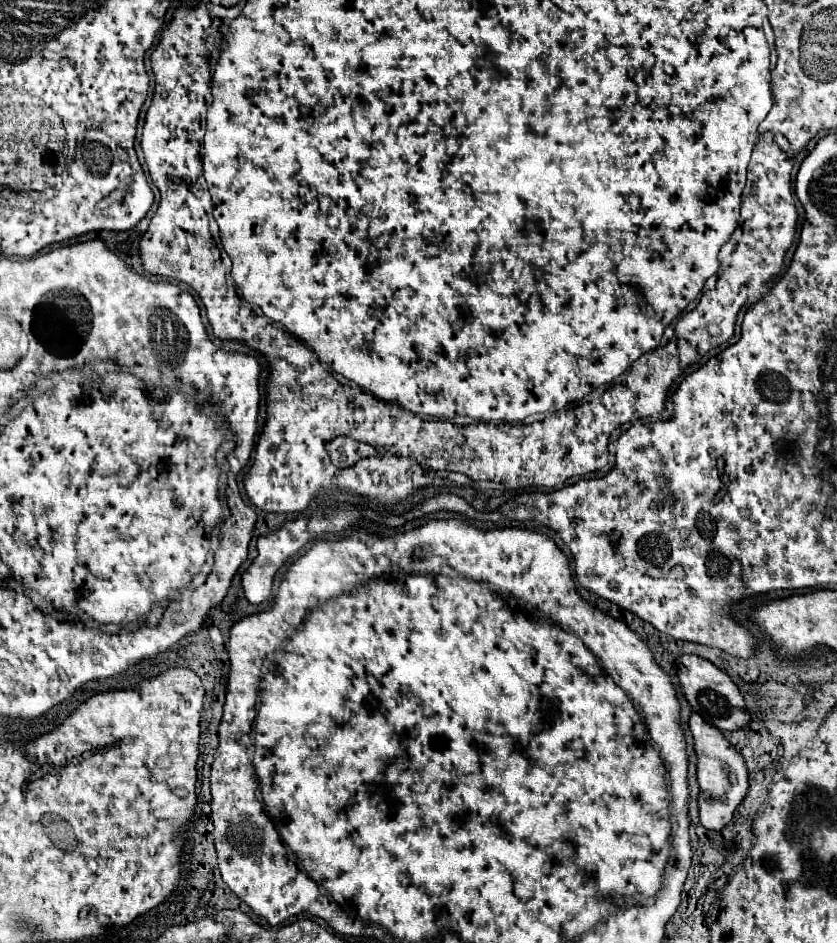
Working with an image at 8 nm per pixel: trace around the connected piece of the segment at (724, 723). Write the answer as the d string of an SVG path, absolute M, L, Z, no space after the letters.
M682 655L678 659L678 677L692 709L698 711L698 715L702 715L706 721L716 725L720 731L738 731L750 723L750 713L746 713L744 697L740 695L734 681L714 663L698 655Z

